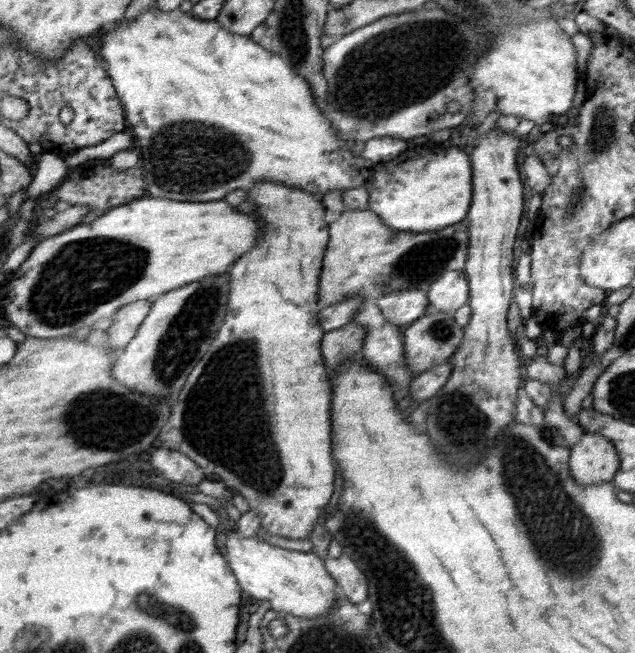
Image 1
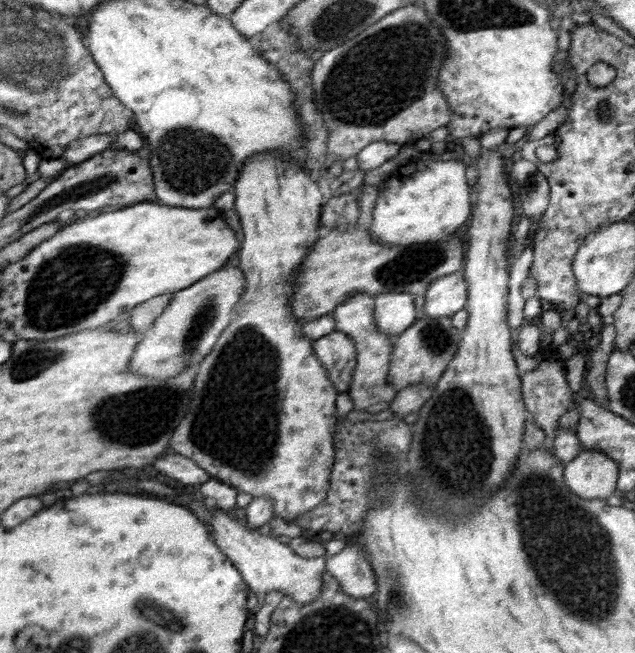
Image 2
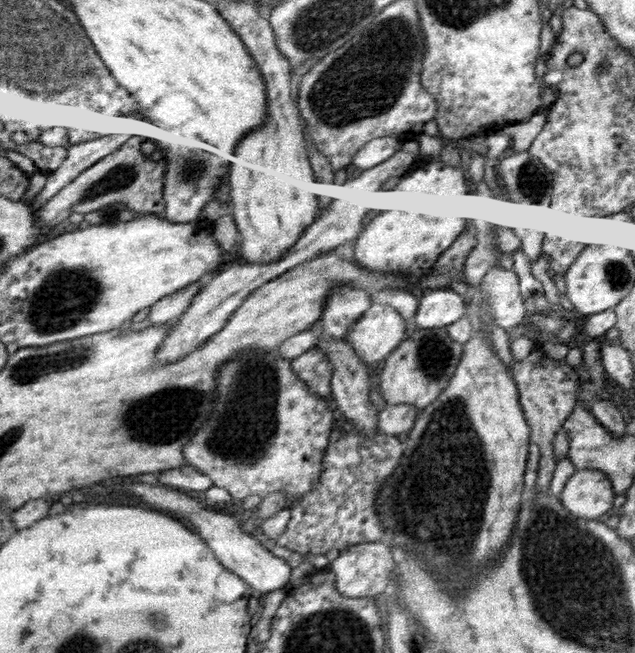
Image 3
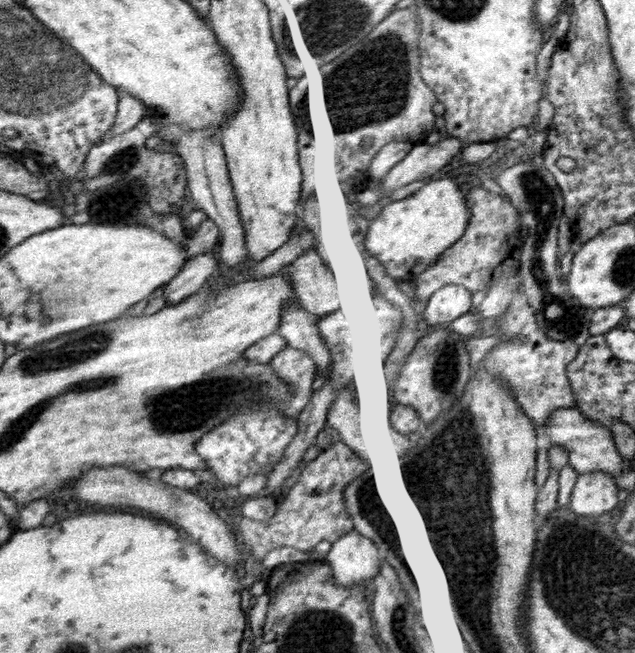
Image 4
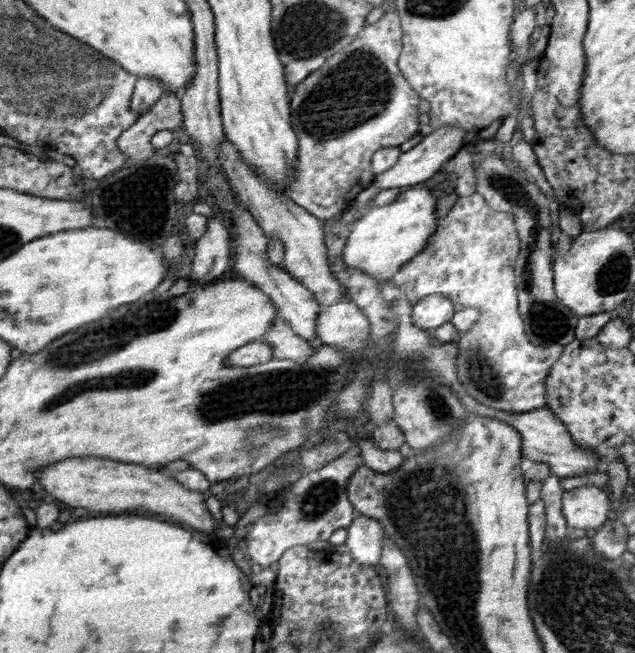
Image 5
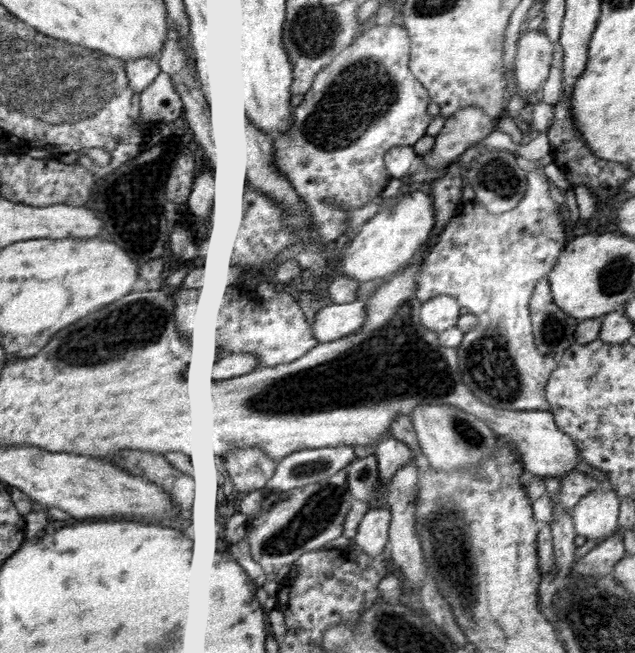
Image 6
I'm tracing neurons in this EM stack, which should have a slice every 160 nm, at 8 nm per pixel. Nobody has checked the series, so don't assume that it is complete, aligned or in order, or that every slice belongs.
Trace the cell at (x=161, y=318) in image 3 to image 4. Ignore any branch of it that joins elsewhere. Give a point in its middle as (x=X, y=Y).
(x=193, y=275)

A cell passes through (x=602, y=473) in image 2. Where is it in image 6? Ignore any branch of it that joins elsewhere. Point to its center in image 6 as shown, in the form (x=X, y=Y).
(x=596, y=516)

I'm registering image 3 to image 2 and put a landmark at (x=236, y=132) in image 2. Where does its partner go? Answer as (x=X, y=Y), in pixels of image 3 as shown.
(x=236, y=131)

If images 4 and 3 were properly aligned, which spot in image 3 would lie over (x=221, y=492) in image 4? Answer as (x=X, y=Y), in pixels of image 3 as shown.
(x=230, y=497)

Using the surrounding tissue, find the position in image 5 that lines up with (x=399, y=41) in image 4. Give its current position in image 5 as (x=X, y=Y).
(x=387, y=44)

